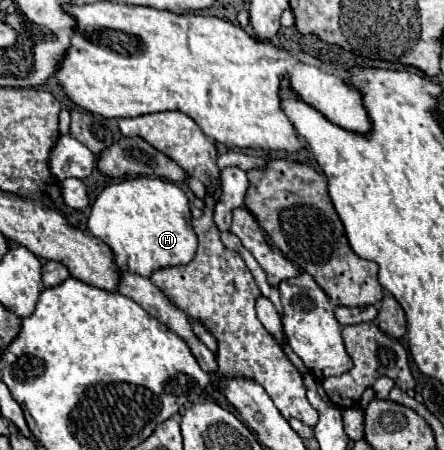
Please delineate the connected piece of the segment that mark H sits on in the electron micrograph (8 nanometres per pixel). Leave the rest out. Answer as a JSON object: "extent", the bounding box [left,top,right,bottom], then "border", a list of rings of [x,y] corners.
{"extent":[88,177,198,277],"border":[[[136,177],[112,183],[96,197],[88,217],[88,229],[94,237],[108,243],[122,271],[150,277],[158,269],[186,265],[194,259],[198,239],[190,221],[188,199],[176,183]]]}

